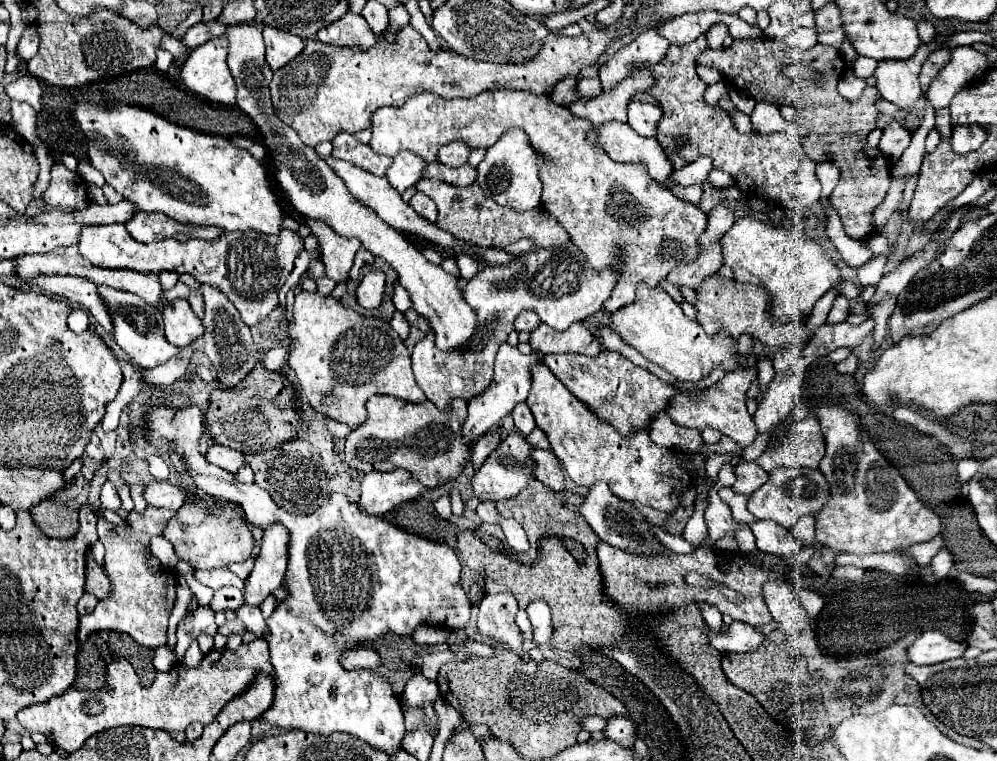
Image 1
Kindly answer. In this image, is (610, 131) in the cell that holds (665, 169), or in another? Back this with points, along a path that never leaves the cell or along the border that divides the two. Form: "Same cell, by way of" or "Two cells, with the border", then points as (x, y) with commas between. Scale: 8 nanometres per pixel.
Same cell, by way of (638, 144)

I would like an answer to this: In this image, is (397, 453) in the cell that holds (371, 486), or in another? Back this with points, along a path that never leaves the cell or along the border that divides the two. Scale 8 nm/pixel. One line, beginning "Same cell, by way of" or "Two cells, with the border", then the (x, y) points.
Two cells, with the border (365, 473), (405, 469), (430, 489)

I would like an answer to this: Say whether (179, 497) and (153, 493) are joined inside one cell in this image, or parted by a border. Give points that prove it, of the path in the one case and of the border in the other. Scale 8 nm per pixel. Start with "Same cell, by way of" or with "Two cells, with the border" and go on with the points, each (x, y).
Same cell, by way of (166, 499)

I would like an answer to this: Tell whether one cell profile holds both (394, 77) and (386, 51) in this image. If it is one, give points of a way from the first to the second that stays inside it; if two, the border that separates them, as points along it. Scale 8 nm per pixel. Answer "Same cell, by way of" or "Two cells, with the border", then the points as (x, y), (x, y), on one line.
Same cell, by way of (387, 64)

